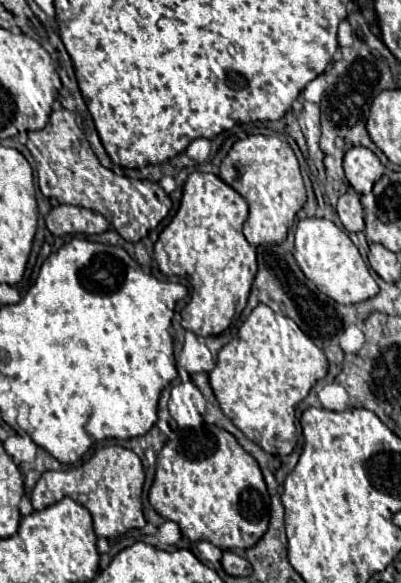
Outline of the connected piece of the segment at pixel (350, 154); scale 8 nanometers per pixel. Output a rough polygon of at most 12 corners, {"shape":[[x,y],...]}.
{"shape":[[365,147],[347,149],[343,169],[351,187],[371,191],[385,173]]}

